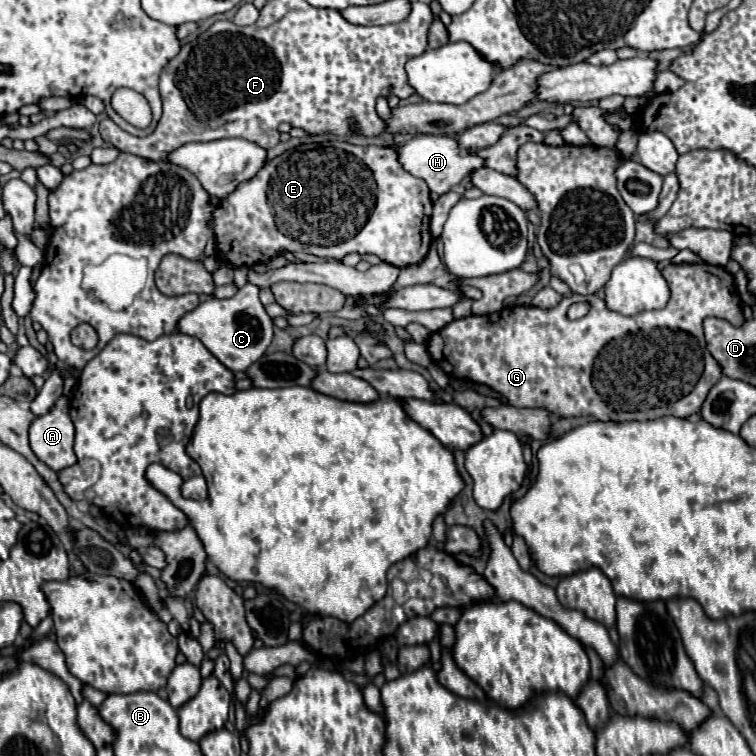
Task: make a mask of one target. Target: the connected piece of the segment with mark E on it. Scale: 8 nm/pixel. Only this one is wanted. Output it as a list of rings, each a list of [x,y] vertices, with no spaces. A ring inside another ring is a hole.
[[[307,142],[301,144],[293,150],[283,152],[281,156],[277,156],[275,160],[269,160],[263,170],[249,182],[241,184],[233,194],[229,194],[227,200],[211,200],[215,202],[215,210],[213,210],[213,230],[215,230],[215,238],[217,238],[217,248],[219,248],[219,258],[227,260],[233,266],[253,266],[253,264],[261,264],[267,262],[269,258],[277,256],[279,250],[289,250],[289,252],[307,252],[307,254],[315,254],[327,260],[341,260],[345,254],[375,254],[379,256],[383,262],[393,264],[397,268],[405,268],[409,264],[421,264],[421,260],[427,256],[429,246],[431,246],[431,232],[429,232],[429,218],[431,218],[431,196],[429,196],[429,188],[421,178],[411,176],[409,172],[405,172],[401,168],[401,164],[397,160],[393,160],[393,150],[389,148],[377,148],[377,146],[353,146],[347,142],[323,142],[323,144],[315,144],[315,142]],[[335,232],[357,232],[355,236],[351,236],[349,240],[337,242],[335,244]]]

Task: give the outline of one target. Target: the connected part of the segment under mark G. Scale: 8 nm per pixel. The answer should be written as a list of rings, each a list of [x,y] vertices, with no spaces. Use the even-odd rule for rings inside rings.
[[[669,264],[663,276],[671,288],[671,300],[663,310],[649,310],[635,316],[623,316],[609,310],[599,296],[563,298],[555,308],[541,310],[533,306],[503,308],[489,316],[467,316],[453,320],[443,330],[435,332],[427,342],[427,352],[433,362],[451,378],[485,384],[503,394],[515,408],[547,408],[553,416],[595,416],[601,422],[631,422],[653,420],[663,416],[687,418],[701,412],[701,404],[709,388],[723,376],[721,366],[707,350],[703,336],[703,320],[709,316],[723,318],[733,326],[745,322],[741,298],[735,290],[733,276],[711,264]],[[589,302],[589,312],[579,320],[569,320],[567,310],[571,304]]]

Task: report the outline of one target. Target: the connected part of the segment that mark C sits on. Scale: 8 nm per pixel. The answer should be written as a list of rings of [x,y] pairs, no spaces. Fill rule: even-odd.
[[[247,282],[233,298],[207,300],[179,320],[179,330],[199,338],[203,346],[231,372],[245,372],[249,364],[257,362],[265,354],[273,338],[273,322],[259,302],[259,290],[259,286]]]

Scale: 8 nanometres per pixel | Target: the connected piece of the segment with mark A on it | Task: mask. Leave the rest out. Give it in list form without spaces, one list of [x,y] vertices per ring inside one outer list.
[[[61,396],[45,416],[35,416],[29,426],[29,442],[39,460],[61,470],[77,462],[73,452],[75,428],[69,418],[69,402]]]

